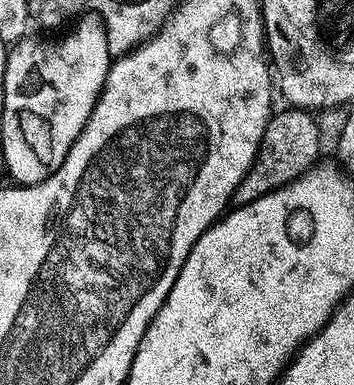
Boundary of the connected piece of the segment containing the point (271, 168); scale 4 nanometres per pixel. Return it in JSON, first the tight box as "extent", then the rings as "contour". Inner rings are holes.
{"extent":[231,107,320,207],"contour":[[[299,107],[277,112],[268,118],[268,126],[260,140],[256,158],[246,171],[246,175],[232,192],[231,204],[239,207],[262,199],[267,193],[281,189],[292,181],[297,181],[304,173],[317,164],[320,153],[320,129],[311,112]]]}

